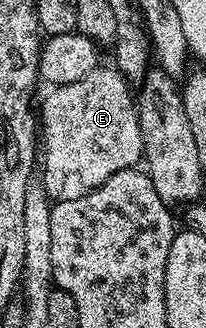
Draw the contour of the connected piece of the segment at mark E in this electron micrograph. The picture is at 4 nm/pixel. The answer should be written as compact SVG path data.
M101 65L86 73L82 81L70 81L70 85L49 90L44 104L38 107L38 119L42 124L42 186L49 199L61 203L82 197L105 183L114 173L127 167L136 167L141 162L144 138L140 128L138 99L132 87L133 84L115 66Z

